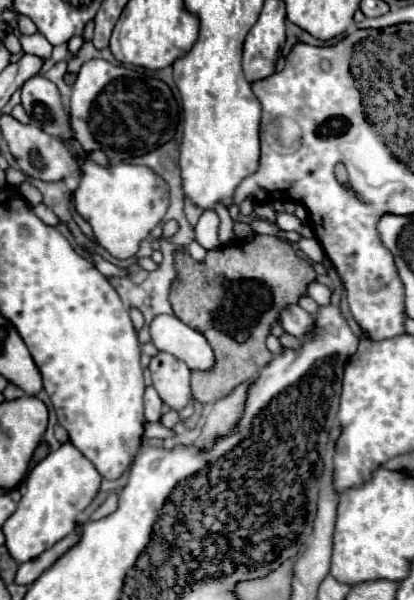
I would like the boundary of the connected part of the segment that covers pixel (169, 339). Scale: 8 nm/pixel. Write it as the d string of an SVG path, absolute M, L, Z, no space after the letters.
M160 314L150 322L150 336L158 350L174 354L190 370L210 370L214 366L208 340L172 314Z

